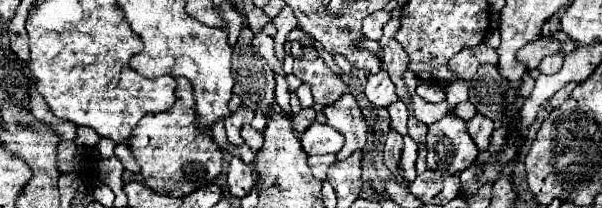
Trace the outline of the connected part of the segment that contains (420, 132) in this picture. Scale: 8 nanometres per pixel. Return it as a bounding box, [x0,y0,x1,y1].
[408,111,426,143]

